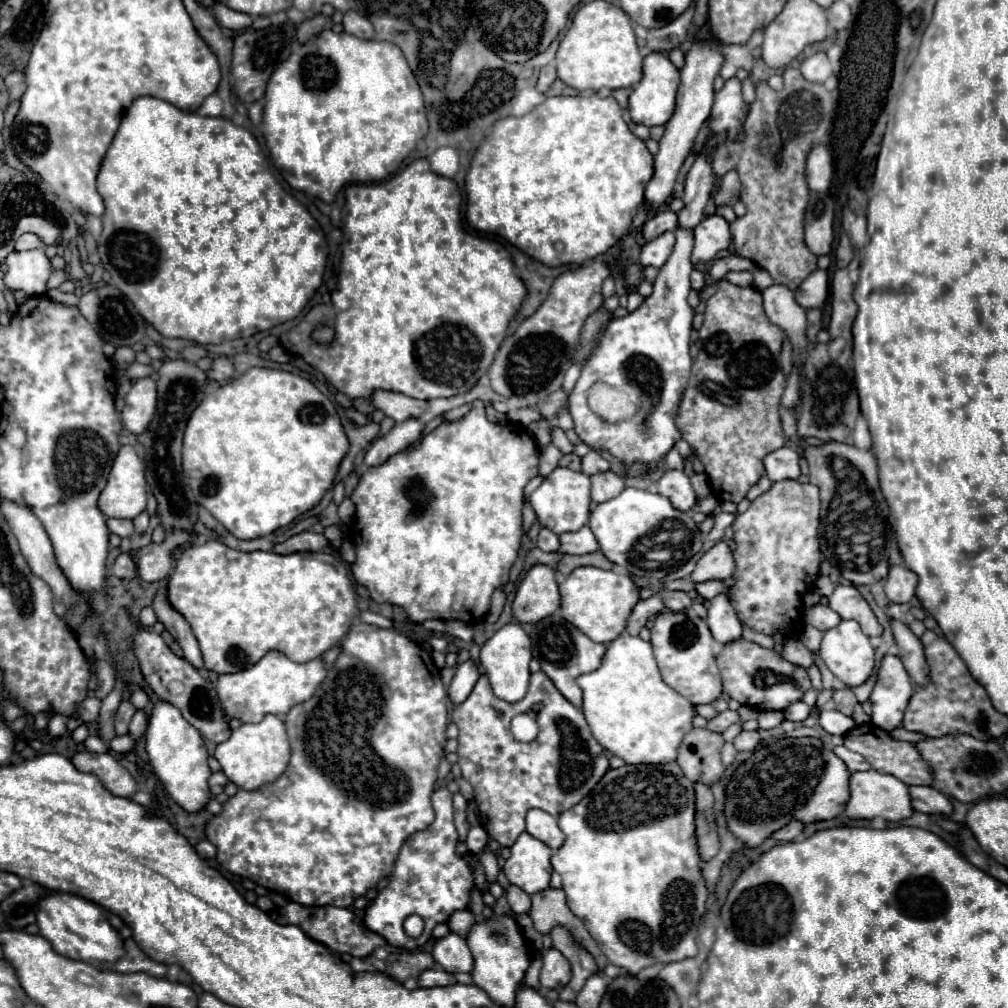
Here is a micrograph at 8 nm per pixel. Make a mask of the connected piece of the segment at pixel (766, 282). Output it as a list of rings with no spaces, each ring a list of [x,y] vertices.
[[[756,268],[754,270],[754,288],[756,290],[766,290],[768,286],[772,286],[774,284],[774,280],[770,278],[770,274],[766,272],[766,270],[762,270],[762,268]]]

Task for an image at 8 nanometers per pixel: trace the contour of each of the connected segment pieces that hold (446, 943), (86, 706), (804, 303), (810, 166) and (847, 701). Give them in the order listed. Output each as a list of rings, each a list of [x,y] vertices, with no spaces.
[[[450,932],[446,938],[436,940],[432,956],[440,968],[444,968],[446,972],[452,972],[452,974],[472,972],[472,968],[474,968],[474,958],[468,950],[466,940],[454,932]]]
[[[86,698],[82,704],[80,704],[80,718],[84,720],[84,724],[90,724],[90,722],[98,722],[98,714],[100,714],[100,700],[98,698]]]
[[[814,270],[796,290],[796,302],[802,308],[818,308],[828,296],[828,274],[826,270]]]
[[[816,146],[806,160],[806,180],[810,190],[826,192],[832,180],[832,156],[826,146]]]
[[[840,688],[840,690],[836,690],[834,692],[834,706],[836,706],[836,710],[840,710],[842,714],[846,714],[846,716],[850,716],[852,714],[852,710],[854,710],[854,706],[856,706],[856,696],[854,696],[854,692],[850,690],[850,688]]]

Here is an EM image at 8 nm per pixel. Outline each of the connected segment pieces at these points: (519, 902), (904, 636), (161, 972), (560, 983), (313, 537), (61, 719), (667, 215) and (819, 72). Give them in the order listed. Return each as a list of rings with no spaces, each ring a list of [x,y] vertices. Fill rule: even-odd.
[[[510,886],[506,890],[506,898],[508,898],[508,904],[510,904],[510,908],[514,910],[516,916],[528,914],[528,910],[530,910],[530,896],[524,894],[524,890],[520,890],[518,886]]]
[[[892,620],[892,632],[900,648],[900,660],[904,662],[910,680],[916,686],[928,686],[928,662],[924,658],[924,646],[910,632],[910,628],[898,620]]]
[[[128,938],[124,942],[124,956],[120,960],[116,960],[116,970],[122,974],[130,974],[130,972],[148,972],[152,976],[164,978],[168,966],[162,962],[156,962],[152,958],[148,958],[132,938]]]
[[[550,948],[544,954],[544,966],[540,970],[540,984],[544,988],[562,990],[568,982],[570,982],[568,960],[556,948]]]
[[[306,530],[306,532],[300,532],[292,538],[288,538],[286,542],[282,544],[276,544],[274,546],[274,552],[276,554],[294,554],[294,552],[318,552],[322,550],[324,546],[328,544],[328,540],[322,536],[322,534],[316,534],[312,530]]]
[[[56,714],[51,717],[48,723],[48,732],[54,737],[60,737],[66,732],[67,717],[62,714]]]
[[[660,210],[660,212],[656,212],[654,216],[650,216],[646,220],[642,234],[644,234],[646,240],[654,240],[656,236],[660,236],[660,234],[664,234],[668,230],[676,230],[676,226],[678,226],[676,212],[672,212],[672,210]]]
[[[818,52],[810,58],[806,58],[800,66],[800,72],[802,76],[808,80],[808,82],[816,82],[816,84],[824,84],[830,76],[832,76],[832,66],[826,58],[824,52]]]

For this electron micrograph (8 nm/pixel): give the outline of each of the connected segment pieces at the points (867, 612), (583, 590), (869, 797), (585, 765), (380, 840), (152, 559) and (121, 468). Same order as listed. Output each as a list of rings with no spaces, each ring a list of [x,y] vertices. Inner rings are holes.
[[[836,586],[830,596],[830,608],[844,620],[856,620],[866,636],[882,636],[882,626],[856,586]]]
[[[594,566],[576,568],[566,582],[560,584],[560,612],[564,620],[572,622],[580,632],[600,644],[608,644],[616,640],[628,622],[628,614],[632,614],[636,602],[640,600],[640,588],[630,576],[616,574],[612,570],[600,570]]]
[[[876,770],[868,772],[856,772],[850,778],[850,800],[846,804],[846,816],[848,818],[884,818],[886,822],[900,822],[904,818],[910,818],[914,814],[912,800],[908,794],[908,786],[900,782],[898,778],[890,774],[880,774]]]
[[[534,672],[530,678],[528,694],[520,702],[504,702],[494,696],[490,682],[486,676],[482,676],[472,694],[454,708],[452,722],[458,726],[458,766],[462,770],[462,778],[470,782],[474,788],[474,798],[480,810],[480,824],[486,828],[490,838],[500,842],[500,846],[512,846],[516,838],[524,832],[524,816],[532,808],[540,808],[552,816],[562,814],[564,810],[578,804],[606,774],[608,770],[608,758],[604,754],[604,748],[596,742],[592,736],[586,718],[582,710],[574,708],[552,684],[552,680],[542,672]],[[528,712],[536,716],[536,722],[540,726],[540,732],[536,740],[532,742],[518,742],[510,732],[510,720],[516,714]]]
[[[354,624],[348,632],[348,636],[342,642],[342,652],[338,654],[334,666],[326,674],[324,682],[316,690],[316,694],[302,704],[296,704],[284,718],[286,730],[290,730],[290,746],[292,756],[286,772],[272,782],[270,786],[264,786],[256,792],[238,790],[236,796],[232,796],[226,804],[222,814],[214,816],[210,824],[206,826],[208,840],[218,848],[216,860],[232,874],[244,876],[254,880],[256,884],[280,892],[286,898],[304,904],[304,906],[340,906],[348,908],[352,902],[360,896],[364,896],[370,888],[374,888],[382,878],[390,876],[392,866],[396,862],[396,856],[402,848],[402,844],[416,832],[426,830],[434,822],[434,810],[430,804],[430,796],[434,792],[434,784],[438,778],[438,764],[446,756],[446,726],[448,726],[448,692],[442,684],[440,670],[432,662],[432,656],[416,644],[410,636],[396,632],[394,628],[384,630],[374,624]]]
[[[172,532],[162,544],[148,544],[144,548],[138,548],[134,554],[134,562],[138,568],[138,576],[144,582],[158,582],[168,578],[172,570],[172,554],[182,542],[192,542],[196,536],[186,534],[186,532]]]
[[[122,446],[116,460],[114,460],[114,464],[112,464],[106,488],[100,492],[98,508],[108,518],[136,518],[146,508],[146,498],[148,496],[146,496],[144,464],[142,464],[142,460],[138,458],[138,454],[134,452],[132,446]]]

